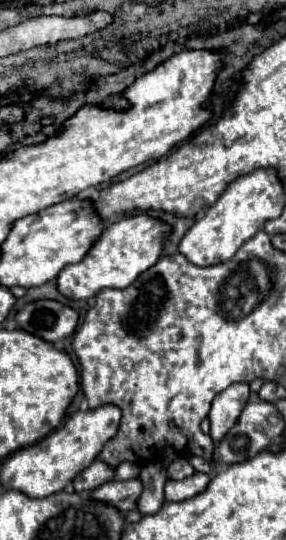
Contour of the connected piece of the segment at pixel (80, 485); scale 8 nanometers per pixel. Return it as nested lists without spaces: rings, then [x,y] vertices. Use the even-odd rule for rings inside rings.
[[[94,460],[86,470],[82,470],[76,478],[74,478],[74,492],[82,494],[82,492],[90,492],[106,482],[110,482],[114,476],[112,468],[106,466],[100,460]]]

